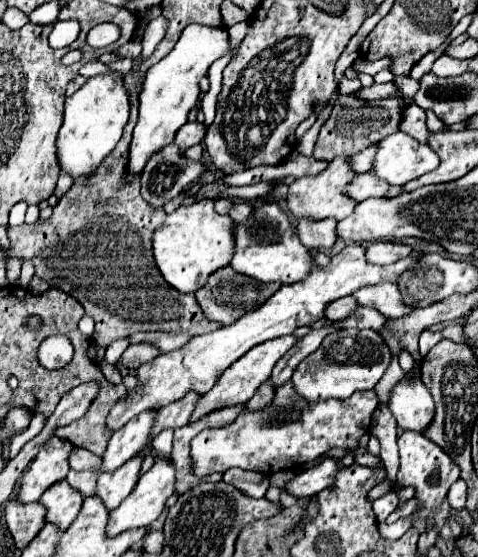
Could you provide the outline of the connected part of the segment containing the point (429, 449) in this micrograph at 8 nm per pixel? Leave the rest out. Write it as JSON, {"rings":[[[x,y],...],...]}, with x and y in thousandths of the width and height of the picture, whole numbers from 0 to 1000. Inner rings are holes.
{"rings":[[[843,774],[839,777],[839,785],[835,785],[835,820],[839,820],[839,835],[835,835],[835,849],[831,849],[831,867],[868,874],[868,896],[877,899],[881,914],[872,921],[864,921],[860,928],[826,935],[822,943],[793,943],[797,964],[814,968],[814,971],[835,968],[872,935],[906,932],[927,907],[927,896],[935,892],[935,882],[939,882],[944,867],[952,867],[960,860],[960,849],[964,849],[960,838],[948,831],[948,824],[931,810],[923,810],[923,803],[906,799],[906,792],[889,788],[872,774]]]}

